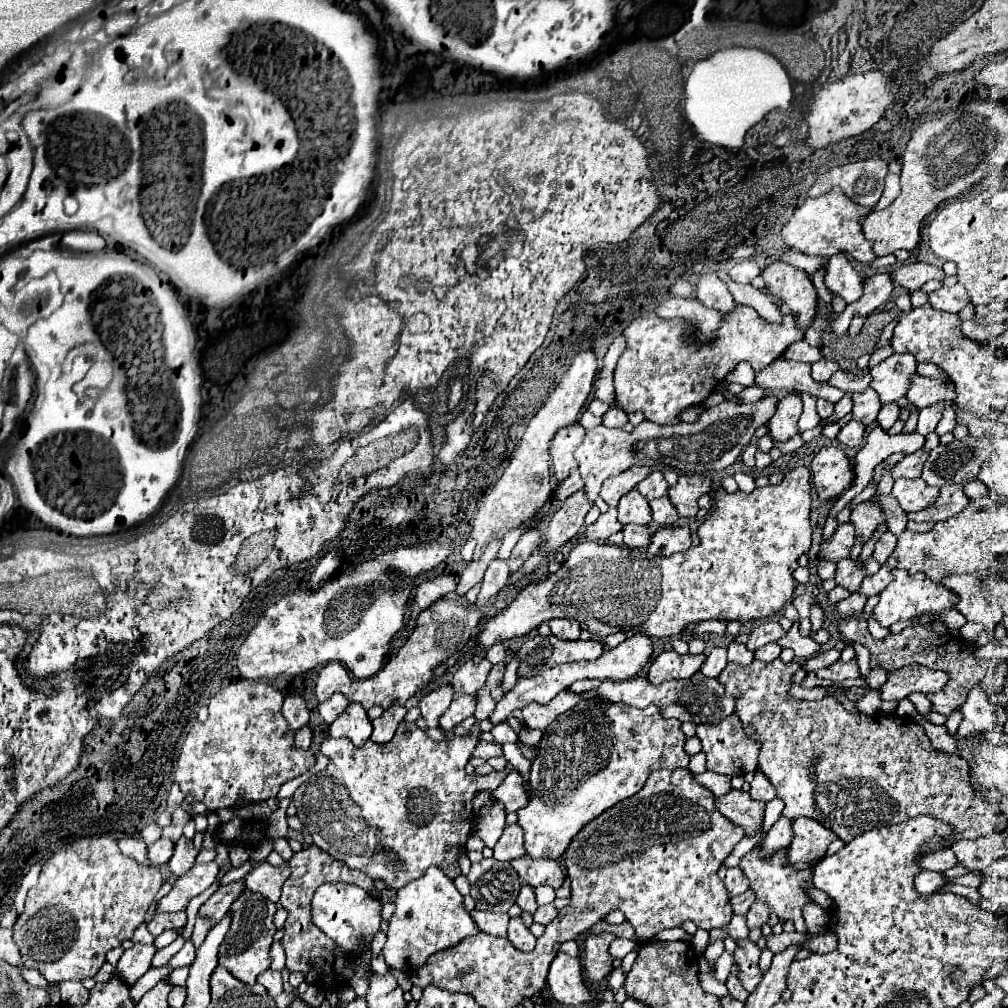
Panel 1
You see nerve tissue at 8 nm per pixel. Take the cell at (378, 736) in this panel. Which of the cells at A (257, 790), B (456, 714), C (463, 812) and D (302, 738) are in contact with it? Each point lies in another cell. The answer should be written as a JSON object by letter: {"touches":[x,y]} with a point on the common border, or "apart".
{"A":"apart","B":"apart","C":{"touches":[391,738]},"D":"apart"}

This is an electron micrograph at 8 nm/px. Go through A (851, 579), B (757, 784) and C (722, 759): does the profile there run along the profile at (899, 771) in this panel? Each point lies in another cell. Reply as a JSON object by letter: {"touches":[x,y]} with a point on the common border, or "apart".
{"A":"apart","B":{"touches":[769,780]},"C":{"touches":[760,748]}}

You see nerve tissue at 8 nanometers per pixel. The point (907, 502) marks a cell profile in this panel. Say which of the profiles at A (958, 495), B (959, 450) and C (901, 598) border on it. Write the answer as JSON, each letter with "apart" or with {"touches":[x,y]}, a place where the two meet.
{"A":{"touches":[926,507]},"B":{"touches":[927,483]},"C":"apart"}

